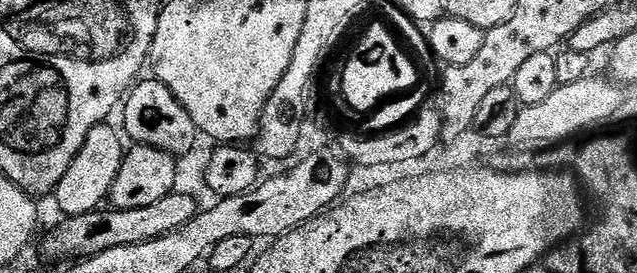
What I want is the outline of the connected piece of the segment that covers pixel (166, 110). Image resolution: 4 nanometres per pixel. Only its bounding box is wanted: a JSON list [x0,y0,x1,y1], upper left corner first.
[122,78,197,157]

